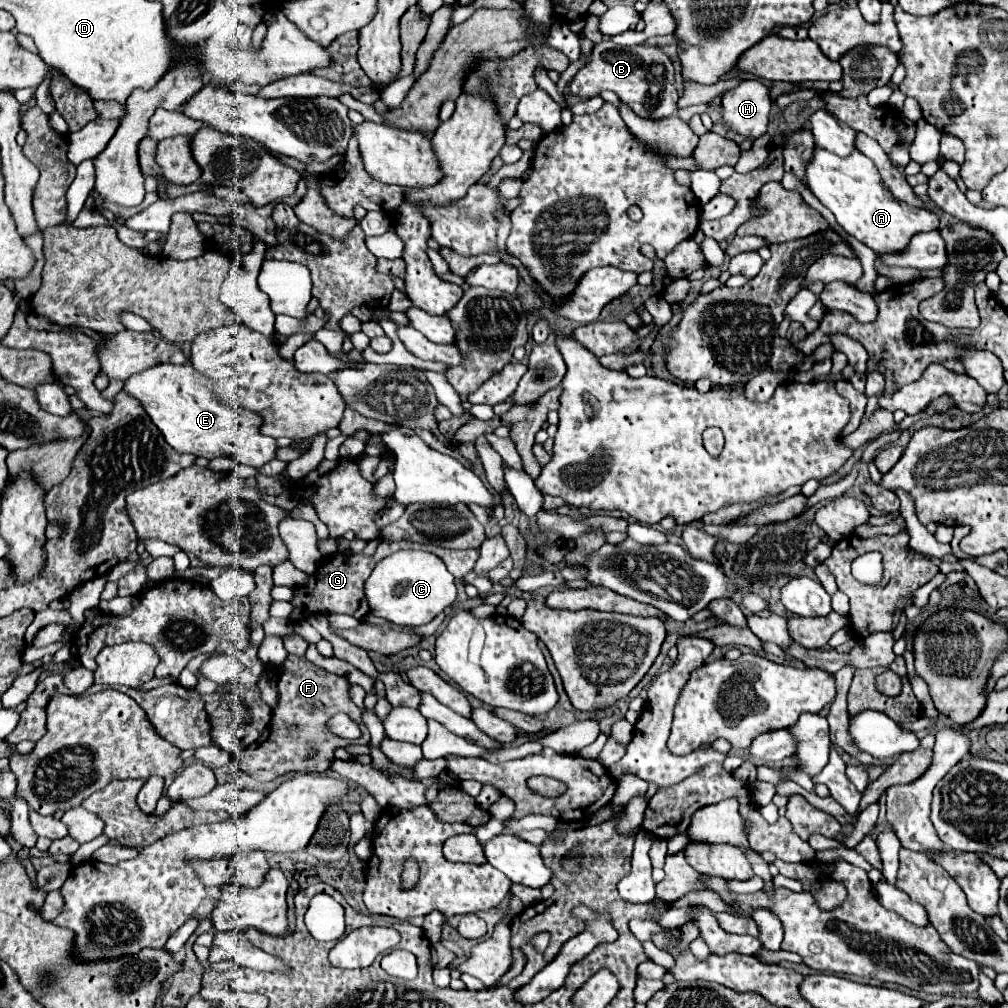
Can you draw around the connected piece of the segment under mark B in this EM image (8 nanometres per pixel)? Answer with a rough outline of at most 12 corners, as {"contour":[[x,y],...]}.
{"contour":[[601,40],[569,90],[611,90],[637,116],[677,114],[661,48]]}

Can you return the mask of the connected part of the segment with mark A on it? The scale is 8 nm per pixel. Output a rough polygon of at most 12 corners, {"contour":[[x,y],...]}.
{"contour":[[815,146],[813,196],[877,254],[937,230],[933,212],[897,200],[859,150]]}

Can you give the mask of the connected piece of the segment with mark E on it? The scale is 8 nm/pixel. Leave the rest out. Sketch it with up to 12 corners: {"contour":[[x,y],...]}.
{"contour":[[189,362],[125,380],[167,444],[259,468],[261,418],[217,402]]}

